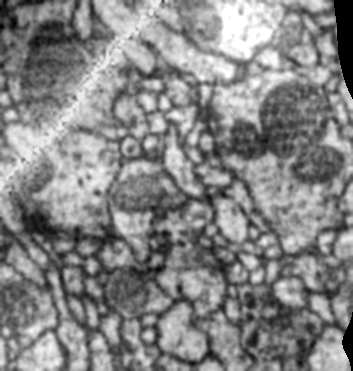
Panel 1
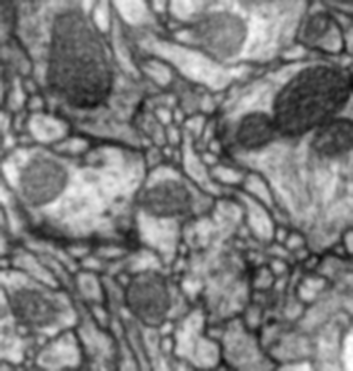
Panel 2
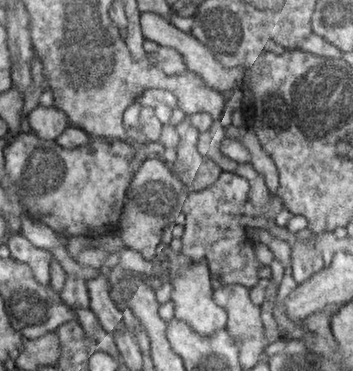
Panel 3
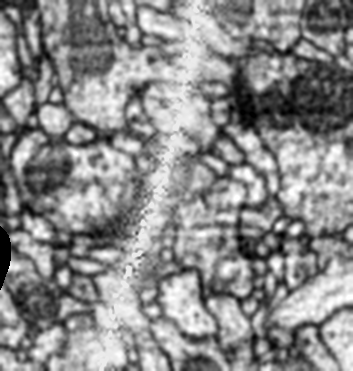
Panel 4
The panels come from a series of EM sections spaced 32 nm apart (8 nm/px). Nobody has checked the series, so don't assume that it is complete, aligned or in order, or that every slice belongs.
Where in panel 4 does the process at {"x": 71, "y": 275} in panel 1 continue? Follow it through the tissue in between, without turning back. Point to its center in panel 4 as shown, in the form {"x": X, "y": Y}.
{"x": 82, "y": 290}

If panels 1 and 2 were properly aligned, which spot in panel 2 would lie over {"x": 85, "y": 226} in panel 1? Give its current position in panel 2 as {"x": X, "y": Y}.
{"x": 102, "y": 232}

